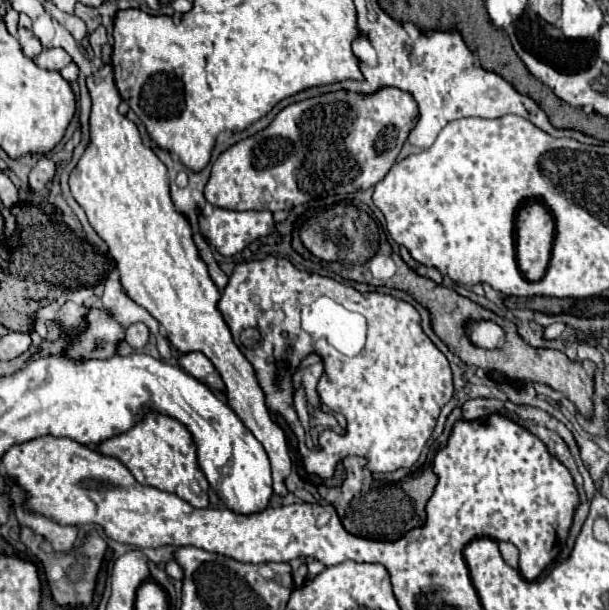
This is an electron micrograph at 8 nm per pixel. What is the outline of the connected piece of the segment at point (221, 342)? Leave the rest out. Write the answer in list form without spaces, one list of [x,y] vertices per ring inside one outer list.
[[[103,66],[99,70],[99,74],[103,76],[103,84],[95,84],[91,76],[87,78],[87,88],[91,94],[89,144],[69,176],[71,194],[79,202],[79,206],[85,210],[89,224],[95,228],[95,232],[107,242],[109,254],[117,262],[117,270],[121,274],[121,286],[131,296],[131,300],[135,300],[139,306],[143,306],[167,330],[169,342],[181,354],[199,350],[215,364],[217,372],[221,374],[221,378],[227,386],[227,404],[235,410],[235,414],[243,420],[243,424],[253,432],[253,436],[263,444],[263,448],[271,460],[271,466],[273,466],[273,490],[275,490],[275,494],[283,496],[283,494],[287,494],[285,478],[291,472],[291,458],[287,454],[283,430],[271,420],[269,410],[265,406],[265,396],[257,384],[253,366],[241,354],[241,350],[235,346],[235,342],[231,338],[231,330],[225,324],[225,320],[217,308],[221,292],[211,282],[211,278],[207,274],[207,266],[199,258],[195,242],[191,238],[189,222],[183,218],[183,214],[179,214],[173,208],[173,202],[169,196],[169,176],[167,176],[165,164],[155,156],[155,152],[151,148],[143,146],[137,126],[117,112],[121,96],[117,92],[117,86],[113,80],[113,68]]]

